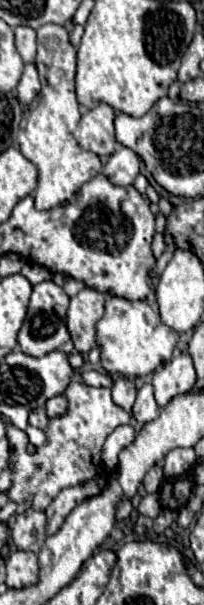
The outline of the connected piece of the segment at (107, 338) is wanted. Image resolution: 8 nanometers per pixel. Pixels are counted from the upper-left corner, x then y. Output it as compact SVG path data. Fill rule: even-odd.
M108 296L104 318L98 322L98 346L102 350L102 366L106 372L120 376L146 376L172 358L176 332L164 326L160 316L144 300L132 302Z

